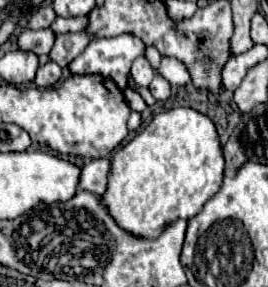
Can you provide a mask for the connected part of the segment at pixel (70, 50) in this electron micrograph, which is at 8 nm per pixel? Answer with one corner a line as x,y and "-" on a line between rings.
85,30
75,32
75,34
61,34
61,36
57,36
49,56
53,62
57,62
61,68
65,68
73,58
77,58
85,50
85,46
89,42
91,42
91,36

